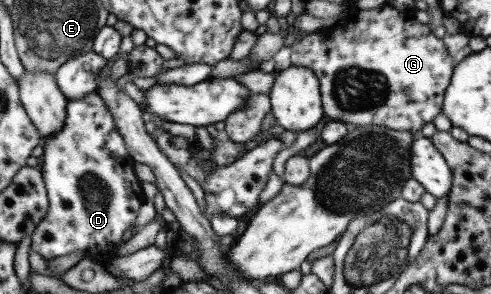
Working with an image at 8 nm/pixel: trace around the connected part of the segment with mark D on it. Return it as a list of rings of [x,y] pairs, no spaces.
[[[92,91],[82,96],[80,100],[67,100],[62,127],[60,127],[60,129],[58,129],[52,137],[46,137],[46,141],[44,141],[43,151],[41,154],[42,167],[39,171],[41,172],[46,191],[47,211],[30,235],[30,251],[36,252],[36,254],[46,261],[52,258],[58,258],[58,256],[73,253],[74,251],[83,251],[84,256],[82,258],[92,258],[102,262],[104,265],[108,264],[108,262],[112,261],[112,259],[117,256],[117,247],[121,244],[121,242],[123,242],[122,234],[124,234],[124,230],[130,230],[130,228],[133,228],[138,208],[140,204],[142,204],[142,201],[145,200],[140,187],[141,181],[137,179],[137,176],[133,171],[136,162],[128,155],[124,140],[122,140],[122,136],[118,134],[118,130],[116,126],[114,126],[113,117],[110,115],[109,110],[106,109],[106,106],[102,103],[101,99],[102,98],[100,98],[95,91]]]

